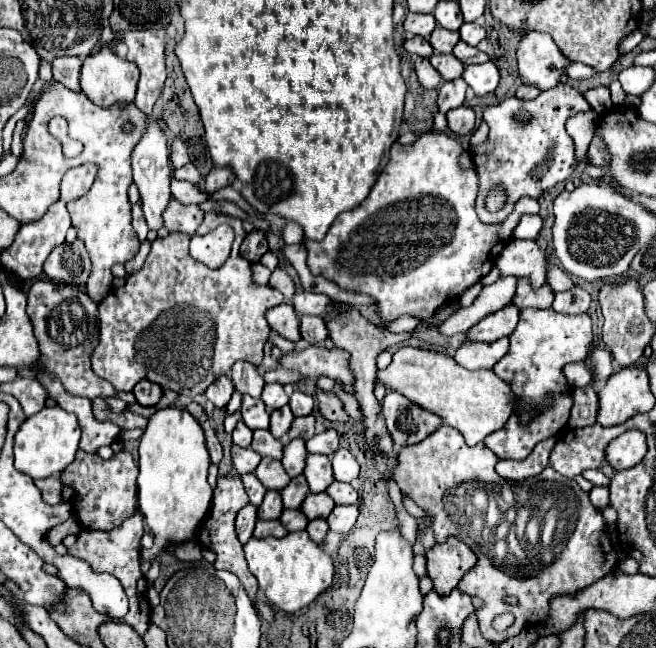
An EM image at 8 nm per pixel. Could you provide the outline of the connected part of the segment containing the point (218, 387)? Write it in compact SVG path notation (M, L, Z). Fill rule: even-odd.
M224 375L224 377L218 377L218 379L204 391L204 395L206 395L216 407L224 409L224 407L228 405L230 397L232 397L232 391L234 391L234 385L232 385L230 377Z

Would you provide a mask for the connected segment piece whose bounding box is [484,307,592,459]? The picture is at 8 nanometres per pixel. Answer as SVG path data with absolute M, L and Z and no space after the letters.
M552 307L520 311L520 323L510 335L510 349L492 369L500 379L510 383L518 407L532 407L536 415L528 423L520 423L518 413L514 413L502 431L494 431L484 439L484 445L500 459L526 459L540 441L558 435L566 427L572 407L572 387L568 387L562 367L566 363L584 361L590 349L592 321L586 313L564 315L556 313Z

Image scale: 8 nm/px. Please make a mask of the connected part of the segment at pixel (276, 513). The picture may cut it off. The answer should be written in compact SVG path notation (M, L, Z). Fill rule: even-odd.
M268 491L262 505L258 507L258 519L278 519L284 511L280 491Z

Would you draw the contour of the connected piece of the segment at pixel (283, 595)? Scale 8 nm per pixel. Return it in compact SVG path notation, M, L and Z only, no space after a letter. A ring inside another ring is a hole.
M306 531L288 533L282 539L252 537L244 545L244 553L246 553L248 569L258 579L258 587L264 591L268 603L286 613L296 613L308 607L322 591L326 591L332 585L332 577L334 577L332 559L320 549L320 545L316 545L308 537Z

